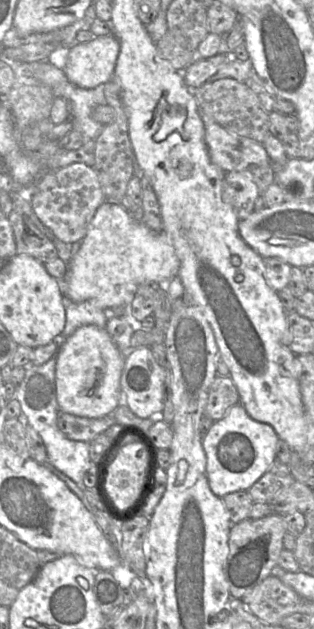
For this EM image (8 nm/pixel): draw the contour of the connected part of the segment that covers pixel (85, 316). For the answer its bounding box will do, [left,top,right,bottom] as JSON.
[57,296,112,342]

